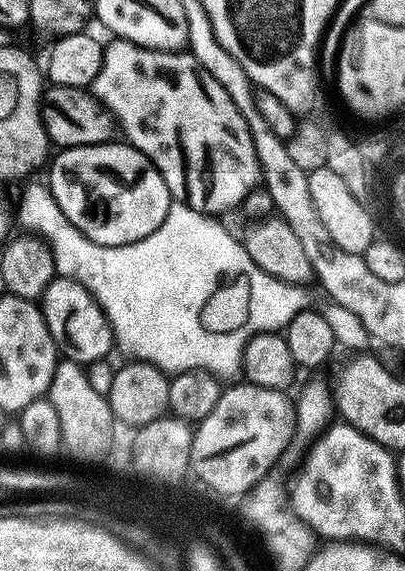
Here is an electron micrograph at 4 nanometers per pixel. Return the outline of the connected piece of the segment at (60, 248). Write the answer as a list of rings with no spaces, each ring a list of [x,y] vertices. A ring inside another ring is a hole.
[[[44,183],[33,184],[25,192],[25,198],[21,202],[21,216],[19,212],[19,220],[25,224],[39,226],[39,229],[47,239],[49,246],[53,250],[53,263],[56,271],[62,276],[70,276],[72,280],[78,280],[84,288],[91,293],[97,300],[99,307],[105,312],[105,316],[109,320],[109,325],[113,327],[113,339],[118,349],[122,348],[126,352],[126,357],[133,360],[142,360],[148,364],[153,364],[160,368],[166,374],[176,374],[178,372],[206,372],[210,376],[223,378],[223,376],[238,375],[241,372],[241,359],[245,353],[247,342],[252,336],[258,336],[260,332],[275,332],[284,329],[289,319],[295,314],[306,311],[310,307],[309,296],[304,287],[287,284],[284,280],[277,280],[271,274],[267,274],[259,265],[250,258],[245,249],[244,243],[240,239],[236,240],[223,225],[220,219],[214,218],[212,215],[204,212],[197,212],[189,207],[185,202],[173,202],[169,205],[169,213],[165,221],[159,225],[155,231],[147,238],[143,238],[134,244],[124,244],[123,246],[103,246],[91,242],[91,238],[87,238],[77,229],[71,221],[59,210],[59,206],[55,202],[55,198],[49,193],[48,187]]]

